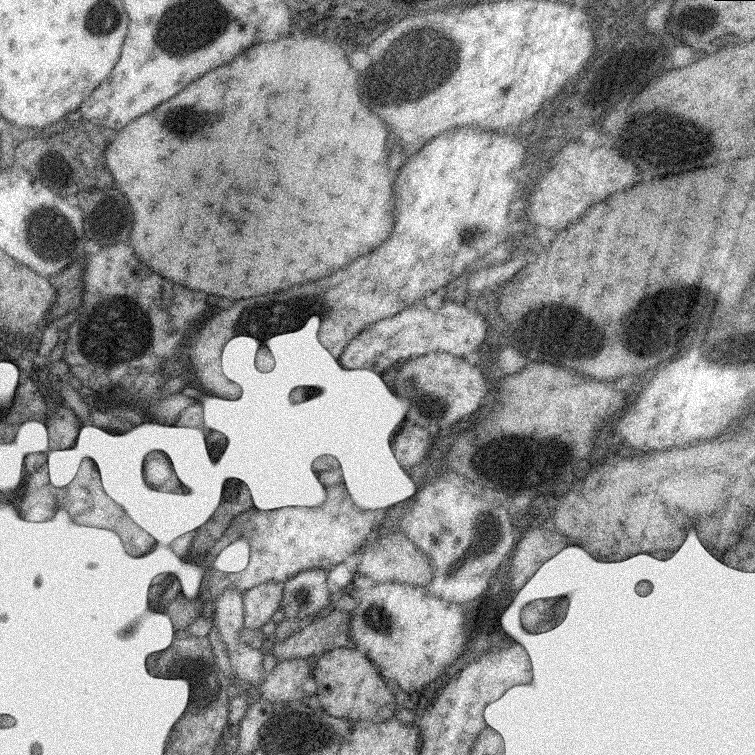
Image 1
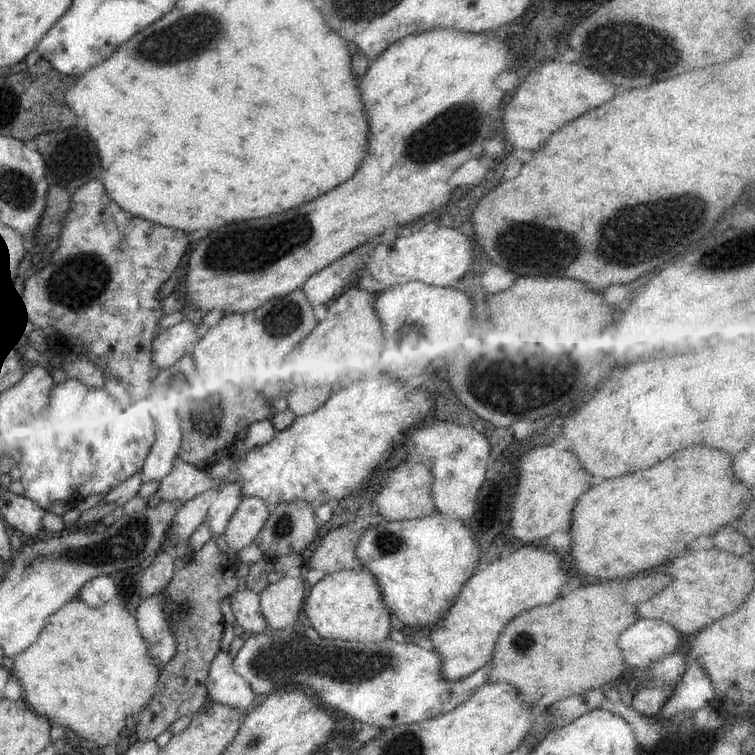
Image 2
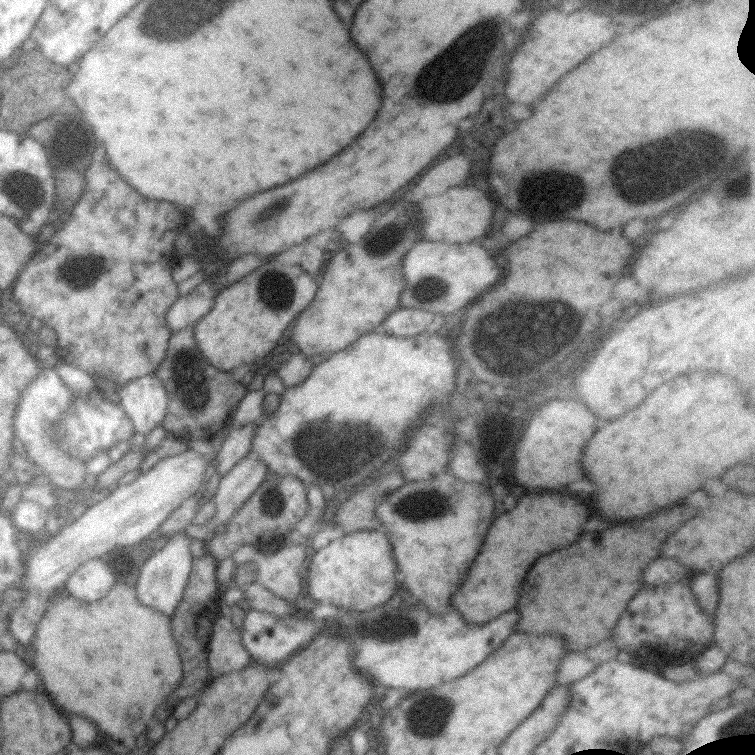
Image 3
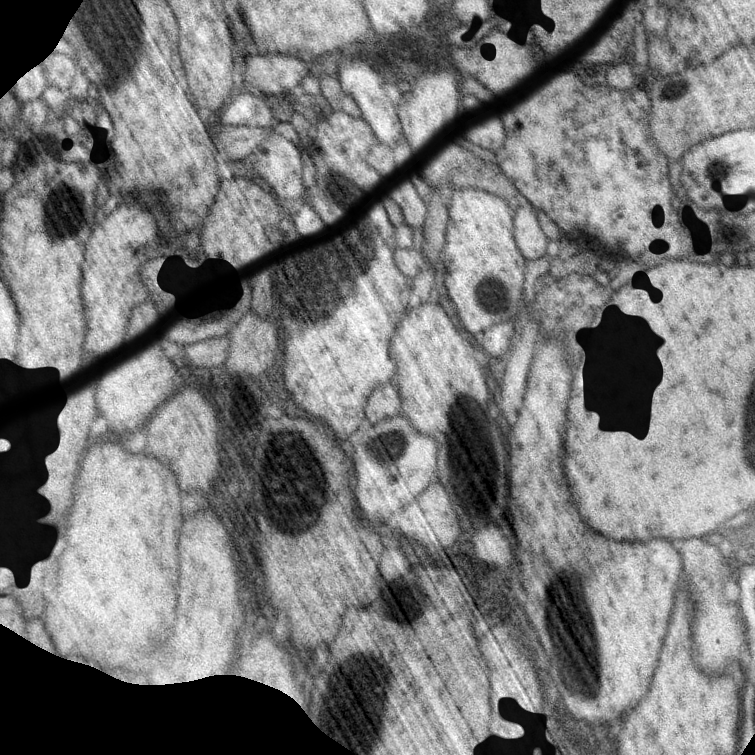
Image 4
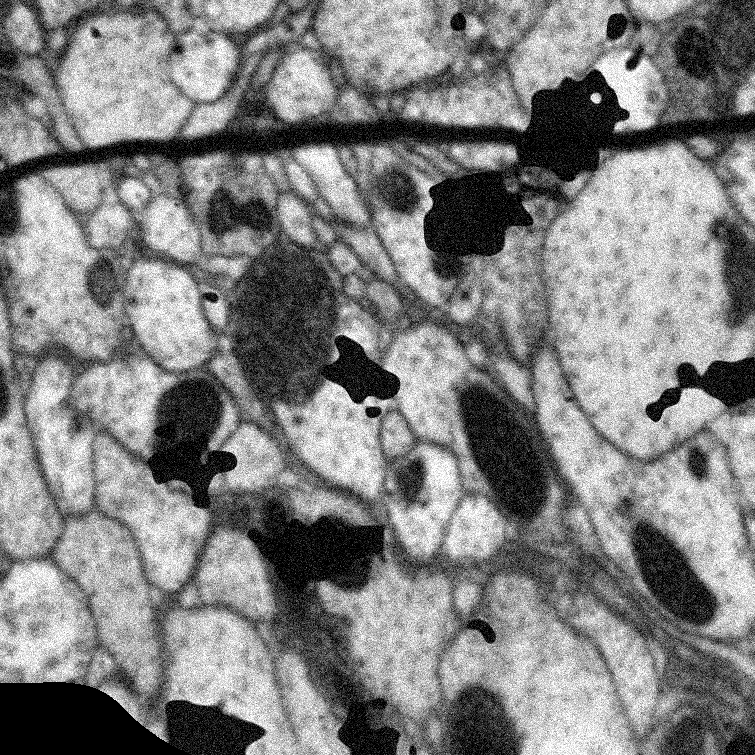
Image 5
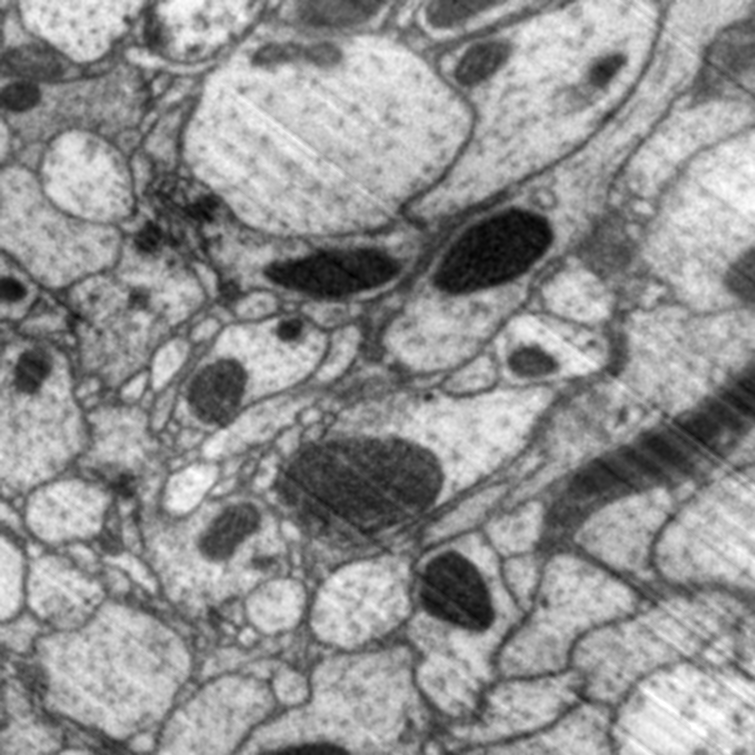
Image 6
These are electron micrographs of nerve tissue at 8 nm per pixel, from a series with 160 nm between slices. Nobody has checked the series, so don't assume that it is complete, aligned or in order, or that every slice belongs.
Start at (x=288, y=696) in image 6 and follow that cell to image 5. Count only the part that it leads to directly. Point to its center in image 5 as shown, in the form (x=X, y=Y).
(x=109, y=225)

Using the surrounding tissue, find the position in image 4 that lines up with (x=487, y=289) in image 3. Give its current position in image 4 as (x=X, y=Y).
(x=366, y=474)

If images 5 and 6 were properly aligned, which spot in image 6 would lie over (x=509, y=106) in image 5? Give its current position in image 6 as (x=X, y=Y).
(x=87, y=283)

